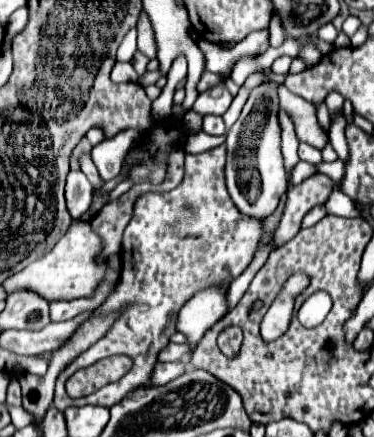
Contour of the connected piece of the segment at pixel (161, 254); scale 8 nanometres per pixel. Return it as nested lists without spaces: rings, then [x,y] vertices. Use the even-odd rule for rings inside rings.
[[[223,143],[201,155],[185,153],[183,183],[179,183],[173,191],[145,193],[137,199],[131,219],[135,225],[127,225],[123,235],[123,265],[117,287],[107,297],[107,301],[93,311],[91,317],[99,317],[107,313],[107,309],[115,309],[115,313],[119,313],[123,305],[127,305],[127,309],[123,309],[119,321],[115,321],[115,325],[111,325],[111,329],[97,343],[75,357],[75,361],[71,361],[71,365],[59,373],[53,399],[55,409],[65,411],[71,405],[111,407],[127,397],[127,393],[151,385],[153,369],[159,363],[159,351],[169,345],[169,337],[177,331],[175,319],[181,305],[185,305],[187,299],[191,299],[199,289],[231,283],[251,265],[261,245],[263,221],[239,213],[231,201],[223,177],[225,151],[226,143]],[[177,190],[183,191],[183,197],[175,193]],[[121,353],[133,359],[129,375],[117,383],[101,387],[89,397],[71,399],[65,393],[65,381],[77,369],[87,367],[103,357]]]

